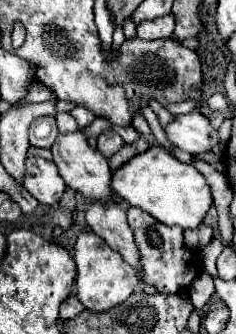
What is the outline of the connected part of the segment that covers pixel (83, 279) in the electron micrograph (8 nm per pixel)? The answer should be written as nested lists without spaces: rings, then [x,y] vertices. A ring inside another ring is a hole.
[[[93,232],[79,234],[73,250],[73,258],[77,264],[77,280],[75,280],[77,298],[83,302],[87,310],[105,312],[125,302],[139,288],[137,272],[121,258],[121,254],[117,254],[115,250],[109,250],[109,246],[105,246],[105,240],[97,238],[97,234]]]

